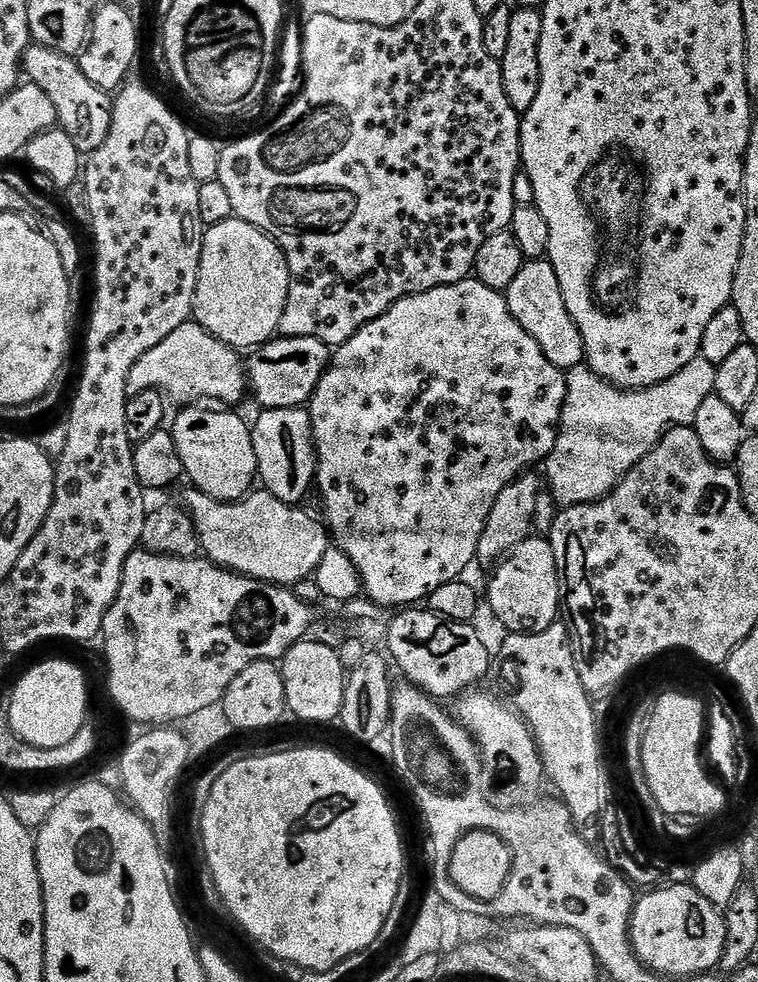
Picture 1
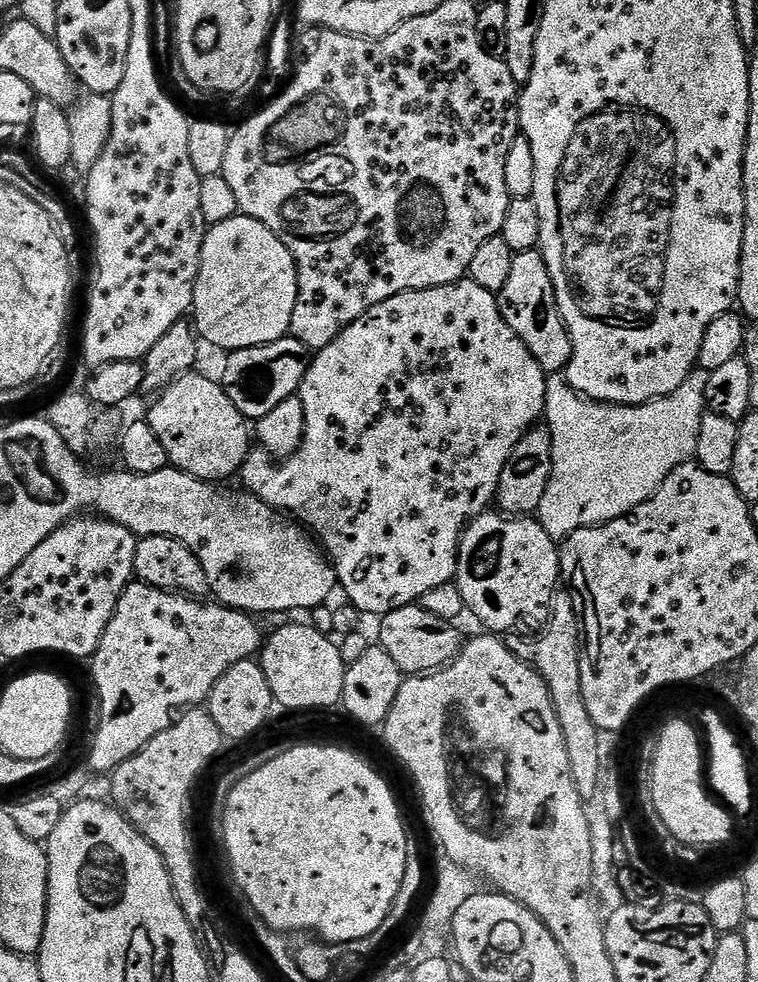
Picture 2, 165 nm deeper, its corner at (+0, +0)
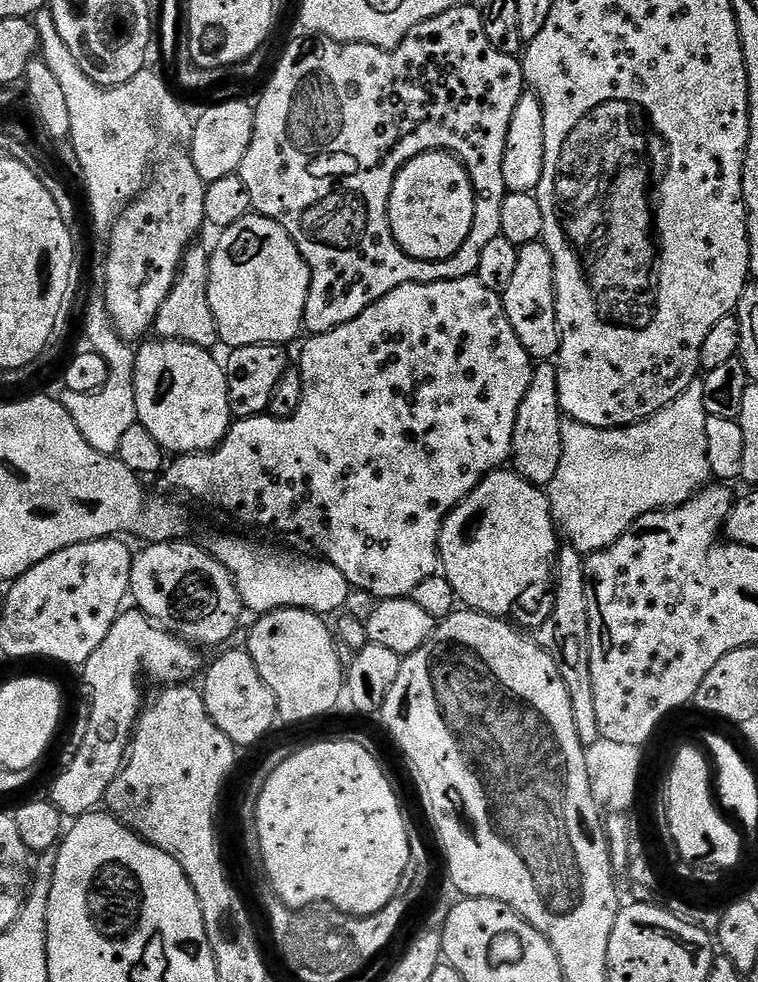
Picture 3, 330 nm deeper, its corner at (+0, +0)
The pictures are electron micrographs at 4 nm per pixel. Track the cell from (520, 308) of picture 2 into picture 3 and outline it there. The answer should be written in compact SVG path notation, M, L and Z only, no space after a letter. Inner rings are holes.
M542 242L519 245L518 266L514 279L502 293L506 318L514 326L514 334L536 362L548 362L559 353L560 330L556 327L556 279L550 250Z

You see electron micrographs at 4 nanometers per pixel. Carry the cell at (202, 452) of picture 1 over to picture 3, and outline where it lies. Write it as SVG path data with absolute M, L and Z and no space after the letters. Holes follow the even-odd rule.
M152 338L136 348L136 418L146 430L150 430L150 434L154 434L165 453L210 452L223 442L234 423L228 397L228 374L225 365L221 361L219 364L212 355L209 349L188 344L185 340Z

